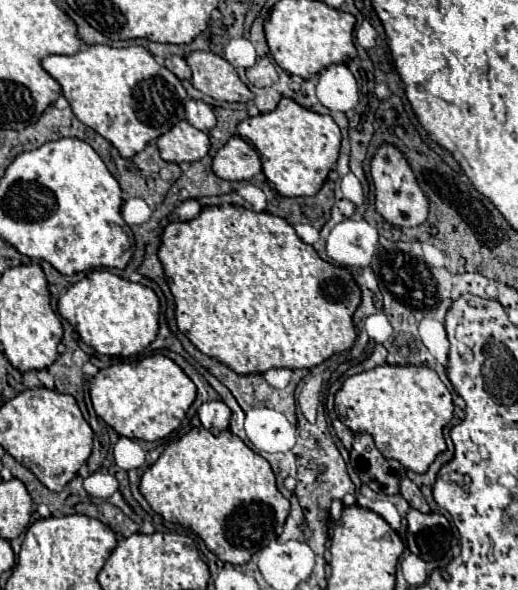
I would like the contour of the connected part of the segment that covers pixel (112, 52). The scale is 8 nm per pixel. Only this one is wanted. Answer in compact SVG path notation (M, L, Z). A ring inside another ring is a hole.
M91 45L75 55L49 55L43 59L43 69L61 85L75 117L109 139L125 159L143 151L149 141L161 137L185 115L183 85L139 45L123 49Z

